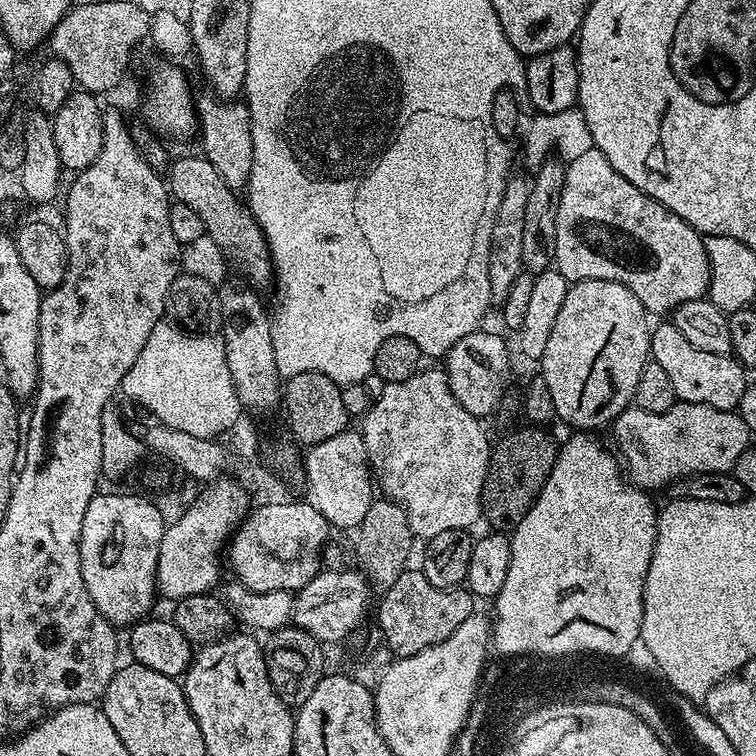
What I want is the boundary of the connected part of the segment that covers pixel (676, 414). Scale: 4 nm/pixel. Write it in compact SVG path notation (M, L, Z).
M677 402L665 412L629 406L612 421L610 431L623 471L637 488L645 490L663 489L681 476L732 472L738 458L750 447L750 433L740 413L718 410L709 404Z

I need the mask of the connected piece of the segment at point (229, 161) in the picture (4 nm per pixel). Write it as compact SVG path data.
M207 94L195 101L195 110L198 117L198 135L200 134L200 144L202 155L205 160L222 174L226 186L237 190L247 189L248 179L250 178L250 166L254 162L254 138L252 137L252 123L250 122L250 110L247 103L241 102L236 98L221 98L215 94Z

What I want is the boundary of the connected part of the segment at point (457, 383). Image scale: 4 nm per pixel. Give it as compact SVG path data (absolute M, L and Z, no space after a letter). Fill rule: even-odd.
M477 330L466 334L443 357L442 367L448 373L448 384L452 388L454 398L470 414L487 418L504 400L504 391L508 388L508 371L512 364L508 361L508 344L500 336L492 332Z

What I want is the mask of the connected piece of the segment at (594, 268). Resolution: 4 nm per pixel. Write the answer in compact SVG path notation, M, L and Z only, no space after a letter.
M596 147L587 149L578 158L567 161L564 170L564 181L562 182L562 198L558 198L554 268L560 271L569 282L577 280L618 282L622 286L626 286L626 290L630 290L634 294L634 298L638 298L638 302L642 302L644 311L649 314L655 314L655 312L673 313L680 303L703 297L708 291L708 283L710 282L710 262L706 258L704 236L688 225L685 220L678 218L678 214L674 214L666 206L662 206L662 202L658 202L654 198L647 196L642 190L638 190L638 186L634 186L634 182L626 182L626 178L622 178L622 174L618 174L618 170L614 170L614 166L610 166L610 162L606 162L606 154L602 154Z

